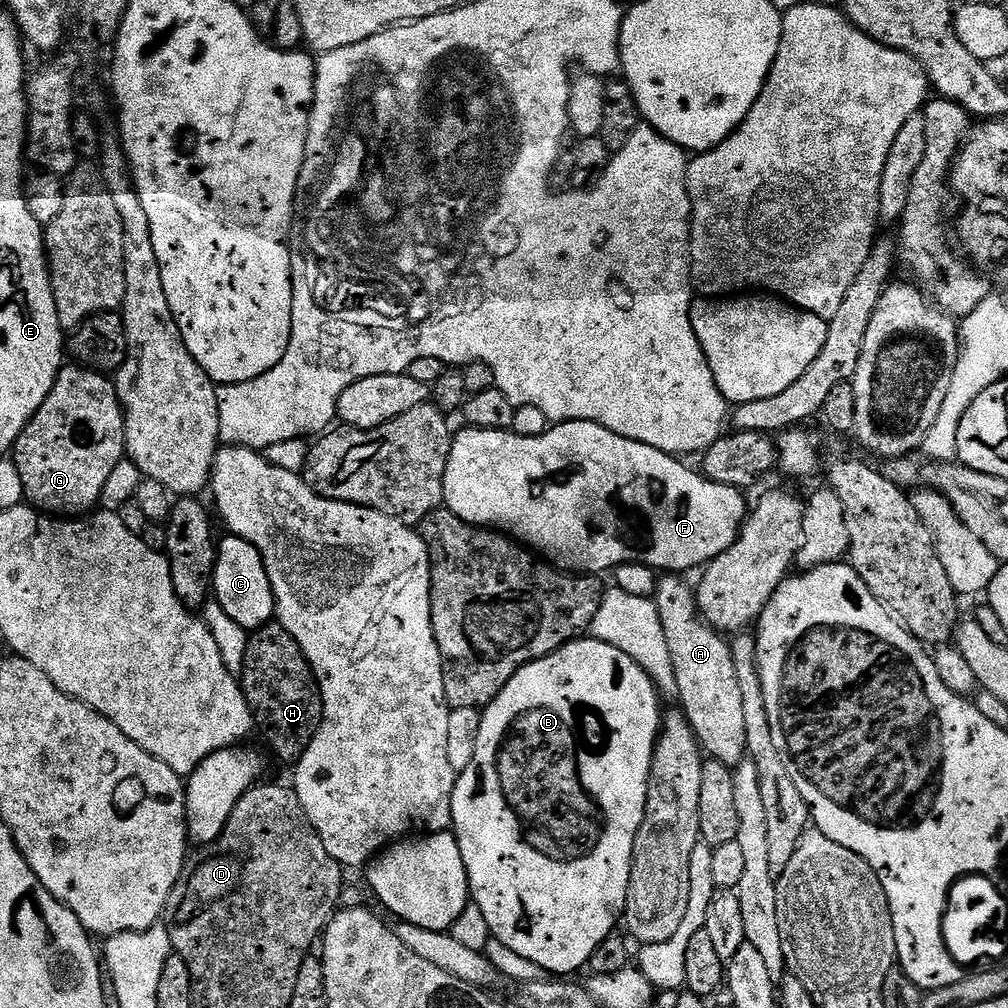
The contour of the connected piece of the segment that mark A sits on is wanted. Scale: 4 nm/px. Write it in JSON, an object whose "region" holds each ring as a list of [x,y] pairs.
{"region":[[[664,574],[654,584],[656,609],[662,618],[666,646],[670,646],[672,664],[676,668],[676,692],[685,704],[680,703],[686,709],[701,749],[711,759],[732,768],[747,755],[746,722],[743,721],[743,701],[738,694],[732,649],[720,632],[701,619],[693,585],[684,580],[687,579],[676,574]]]}

